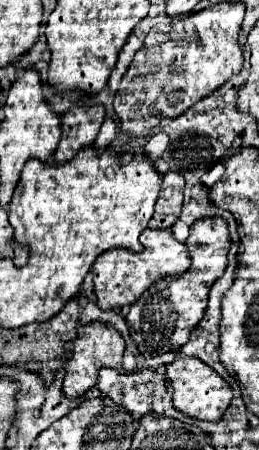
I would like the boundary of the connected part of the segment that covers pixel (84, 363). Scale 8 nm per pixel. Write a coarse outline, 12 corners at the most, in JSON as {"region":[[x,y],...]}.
{"region":[[91,321],[71,343],[63,393],[69,399],[97,385],[101,367],[121,369],[125,341]]}

